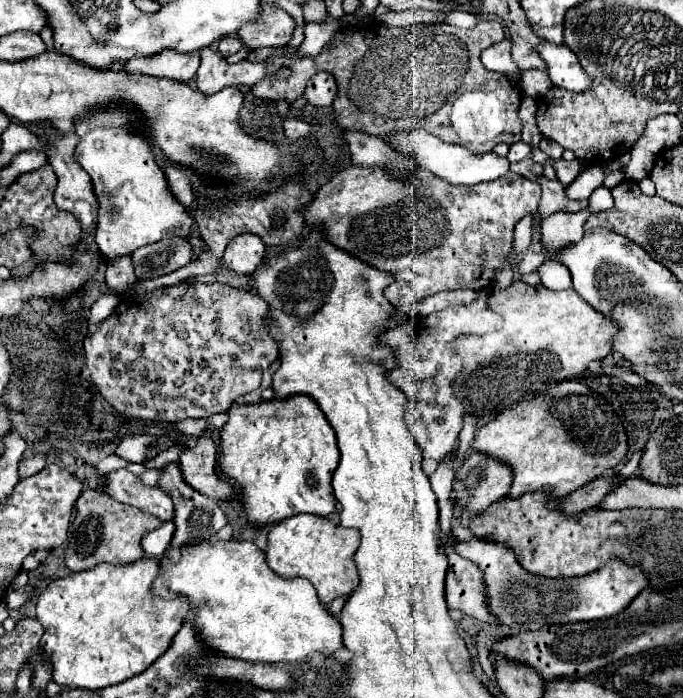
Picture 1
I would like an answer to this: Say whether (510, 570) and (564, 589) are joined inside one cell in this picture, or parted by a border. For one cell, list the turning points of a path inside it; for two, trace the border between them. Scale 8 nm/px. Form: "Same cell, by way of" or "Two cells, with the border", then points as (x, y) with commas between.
Same cell, by way of (558, 585)

